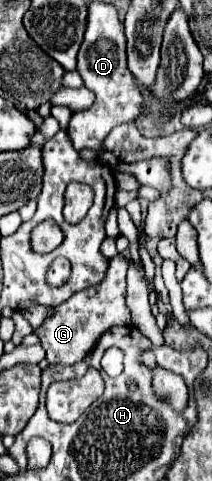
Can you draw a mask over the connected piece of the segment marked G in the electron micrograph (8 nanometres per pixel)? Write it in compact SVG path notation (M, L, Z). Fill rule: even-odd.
M120 255L110 259L109 270L101 286L91 286L73 294L69 300L59 304L39 328L33 330L47 352L49 364L75 364L85 358L85 354L95 346L105 330L109 330L111 326L131 324L131 314L125 304L127 269L128 263Z

